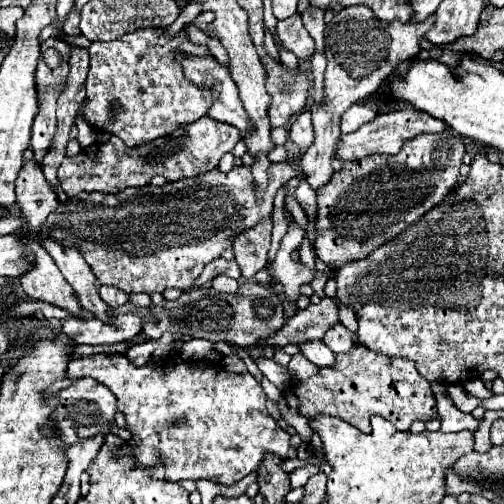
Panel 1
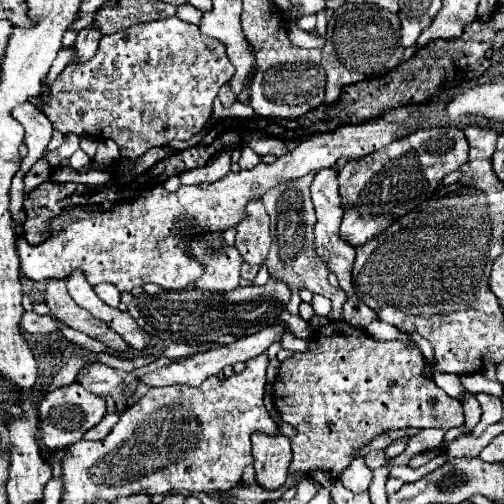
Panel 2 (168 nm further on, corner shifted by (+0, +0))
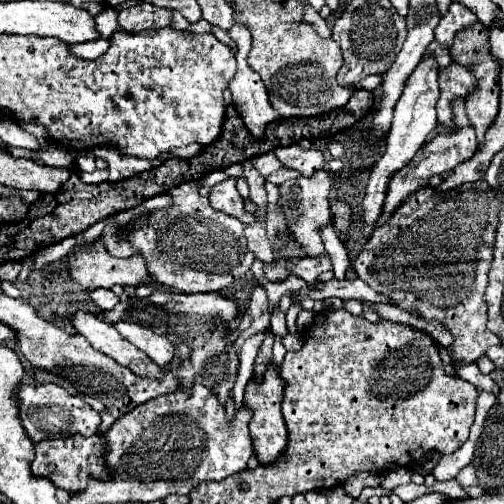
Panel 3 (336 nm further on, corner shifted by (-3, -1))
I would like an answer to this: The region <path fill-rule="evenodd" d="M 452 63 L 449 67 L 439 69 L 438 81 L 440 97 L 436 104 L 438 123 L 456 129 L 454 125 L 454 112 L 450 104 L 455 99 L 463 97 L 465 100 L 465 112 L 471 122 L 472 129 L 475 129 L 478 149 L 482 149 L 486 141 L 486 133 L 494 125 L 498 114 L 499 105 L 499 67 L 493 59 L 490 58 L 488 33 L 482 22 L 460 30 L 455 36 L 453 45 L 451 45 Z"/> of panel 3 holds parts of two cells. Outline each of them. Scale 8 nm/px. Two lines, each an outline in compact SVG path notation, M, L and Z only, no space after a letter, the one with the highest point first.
M477 22L476 25L460 30L458 35L455 36L450 51L451 58L453 58L452 62L464 66L476 79L475 89L471 93L467 93L467 96L463 98L467 118L471 122L472 129L475 129L478 149L482 149L483 143L486 141L486 133L490 131L491 125L494 125L498 114L500 92L498 83L499 67L496 61L490 58L488 33L484 24Z
M452 62L449 67L439 69L440 97L436 104L438 123L456 129L454 112L450 104L455 99L467 96L475 89L476 79L464 66Z

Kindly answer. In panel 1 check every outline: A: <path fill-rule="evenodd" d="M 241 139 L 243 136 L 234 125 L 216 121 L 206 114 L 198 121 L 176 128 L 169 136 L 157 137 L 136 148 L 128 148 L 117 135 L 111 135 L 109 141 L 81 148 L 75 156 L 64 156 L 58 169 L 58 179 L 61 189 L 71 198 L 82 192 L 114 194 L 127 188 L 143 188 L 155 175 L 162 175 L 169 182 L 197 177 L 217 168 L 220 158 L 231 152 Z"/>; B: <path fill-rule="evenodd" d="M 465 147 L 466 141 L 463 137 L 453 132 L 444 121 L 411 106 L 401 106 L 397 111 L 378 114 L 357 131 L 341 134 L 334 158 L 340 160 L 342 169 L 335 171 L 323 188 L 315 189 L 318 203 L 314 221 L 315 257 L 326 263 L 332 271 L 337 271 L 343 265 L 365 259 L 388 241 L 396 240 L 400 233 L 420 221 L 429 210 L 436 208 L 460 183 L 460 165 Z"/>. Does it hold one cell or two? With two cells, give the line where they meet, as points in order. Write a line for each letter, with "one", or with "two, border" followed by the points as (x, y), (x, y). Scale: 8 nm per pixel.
A: one
B: two, border (450, 129), (414, 136), (407, 140), (395, 154), (373, 153), (359, 159), (340, 160)

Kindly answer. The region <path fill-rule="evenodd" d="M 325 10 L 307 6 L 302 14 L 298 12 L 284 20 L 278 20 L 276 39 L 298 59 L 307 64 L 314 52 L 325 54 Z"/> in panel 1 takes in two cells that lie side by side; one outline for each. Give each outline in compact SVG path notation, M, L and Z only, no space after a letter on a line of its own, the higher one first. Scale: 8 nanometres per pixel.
M313 5L307 6L305 11L301 14L303 24L308 31L309 35L313 37L315 43L315 52L325 54L325 10L314 7Z
M298 12L284 20L278 20L276 39L284 49L288 49L298 59L307 64L315 52L315 43L306 31L301 14Z

